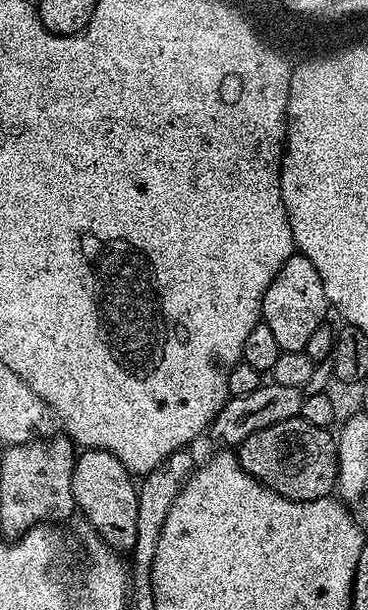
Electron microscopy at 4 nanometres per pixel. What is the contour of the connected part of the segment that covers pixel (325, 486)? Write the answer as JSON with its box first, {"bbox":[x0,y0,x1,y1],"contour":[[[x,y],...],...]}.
{"bbox":[238,419,339,500],"contour":[[[302,419],[280,421],[269,428],[260,429],[238,445],[238,459],[246,474],[253,476],[260,484],[282,494],[291,500],[317,500],[323,496],[332,496],[336,487],[336,475],[339,474],[339,454],[337,437],[322,426],[310,426]]]}

